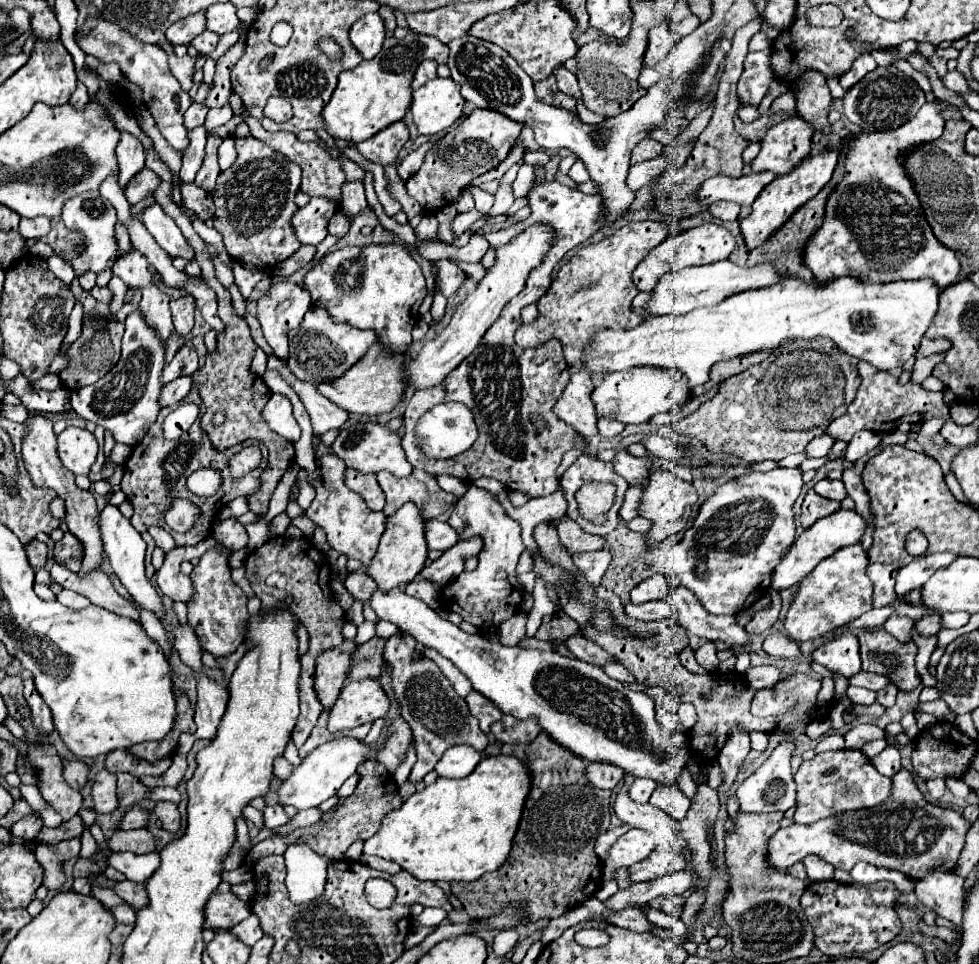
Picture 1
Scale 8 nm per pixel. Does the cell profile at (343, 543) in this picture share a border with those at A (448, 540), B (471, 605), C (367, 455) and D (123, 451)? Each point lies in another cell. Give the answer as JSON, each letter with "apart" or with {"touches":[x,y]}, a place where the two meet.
{"A":"apart","B":"apart","C":{"touches":[341,458]},"D":"apart"}

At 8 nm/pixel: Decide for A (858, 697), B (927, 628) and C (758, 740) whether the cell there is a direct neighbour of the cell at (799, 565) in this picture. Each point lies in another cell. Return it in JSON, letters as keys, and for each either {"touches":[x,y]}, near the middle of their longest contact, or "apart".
{"A":"apart","B":"apart","C":"apart"}

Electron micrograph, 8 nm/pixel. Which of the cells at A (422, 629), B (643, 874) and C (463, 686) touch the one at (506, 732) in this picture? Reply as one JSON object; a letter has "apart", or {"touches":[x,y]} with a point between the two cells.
{"A":{"touches":[525,718]},"B":"apart","C":"apart"}

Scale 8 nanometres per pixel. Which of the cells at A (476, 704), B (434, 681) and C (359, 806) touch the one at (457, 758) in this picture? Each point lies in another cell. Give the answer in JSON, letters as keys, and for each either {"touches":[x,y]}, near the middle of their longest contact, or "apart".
{"A":"apart","B":{"touches":[454,746]},"C":"apart"}

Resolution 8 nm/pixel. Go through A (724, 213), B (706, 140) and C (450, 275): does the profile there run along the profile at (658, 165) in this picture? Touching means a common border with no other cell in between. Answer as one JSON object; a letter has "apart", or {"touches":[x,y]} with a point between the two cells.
{"A":"apart","B":{"touches":[663,172]},"C":"apart"}

